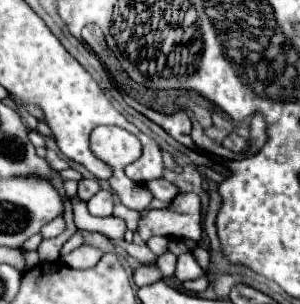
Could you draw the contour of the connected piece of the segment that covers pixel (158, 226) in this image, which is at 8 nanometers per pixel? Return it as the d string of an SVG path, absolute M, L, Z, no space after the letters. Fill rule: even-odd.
M178 193L176 199L166 209L150 209L144 219L140 219L140 237L148 241L152 235L164 235L172 239L190 239L200 241L202 239L202 205L200 197L194 193Z

